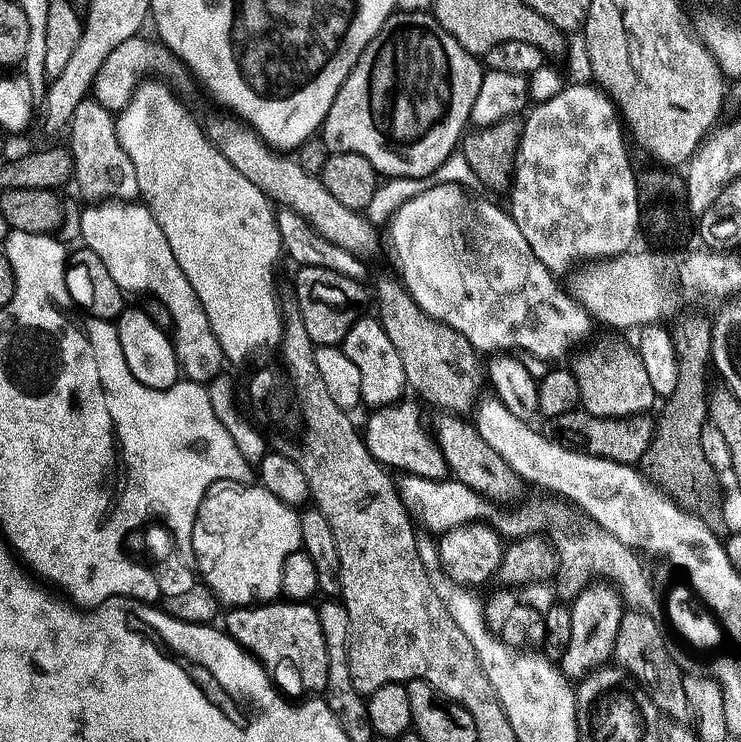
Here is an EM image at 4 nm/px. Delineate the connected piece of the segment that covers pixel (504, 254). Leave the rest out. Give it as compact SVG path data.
M460 184L433 185L392 217L388 226L390 248L397 268L402 270L404 287L428 317L458 330L477 353L522 350L529 357L555 363L567 354L570 338L584 338L594 329L592 317L574 296L558 288L557 277L538 260L507 209L474 202L466 192Z

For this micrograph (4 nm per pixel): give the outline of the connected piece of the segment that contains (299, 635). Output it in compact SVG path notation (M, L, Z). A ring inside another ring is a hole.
M273 602L251 608L234 608L223 617L222 628L229 638L238 642L256 657L261 664L272 666L281 656L312 694L327 693L330 682L330 654L326 650L326 638L322 635L320 613L311 603Z

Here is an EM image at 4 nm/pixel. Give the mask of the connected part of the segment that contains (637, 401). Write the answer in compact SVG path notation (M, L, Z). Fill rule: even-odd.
M639 351L620 352L617 356L584 356L574 365L574 371L583 411L594 418L629 420L631 416L648 416L651 408L658 403Z

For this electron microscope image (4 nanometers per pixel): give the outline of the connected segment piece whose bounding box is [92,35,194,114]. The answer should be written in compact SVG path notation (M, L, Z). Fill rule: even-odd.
M136 36L120 44L98 72L92 91L93 99L104 109L113 114L124 112L132 101L137 90L147 78L153 78L168 83L173 89L183 92L194 84L194 78L188 68L181 62L179 56L173 54L158 40L146 39L146 36Z

